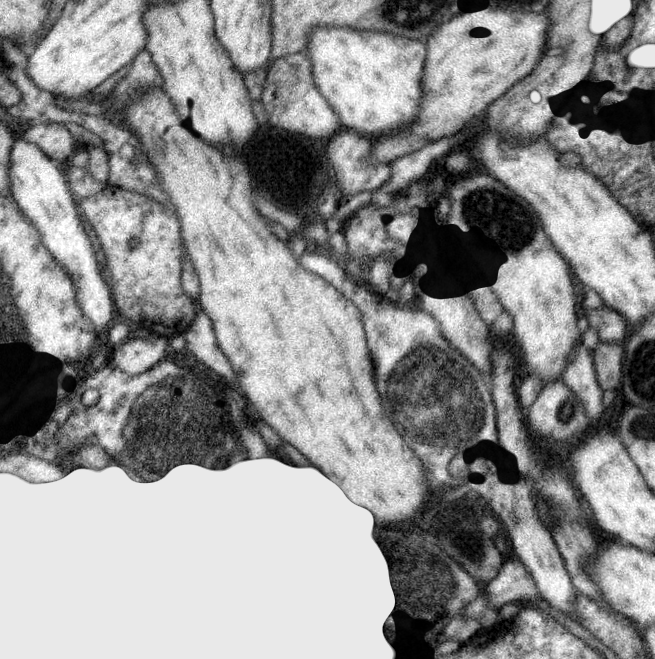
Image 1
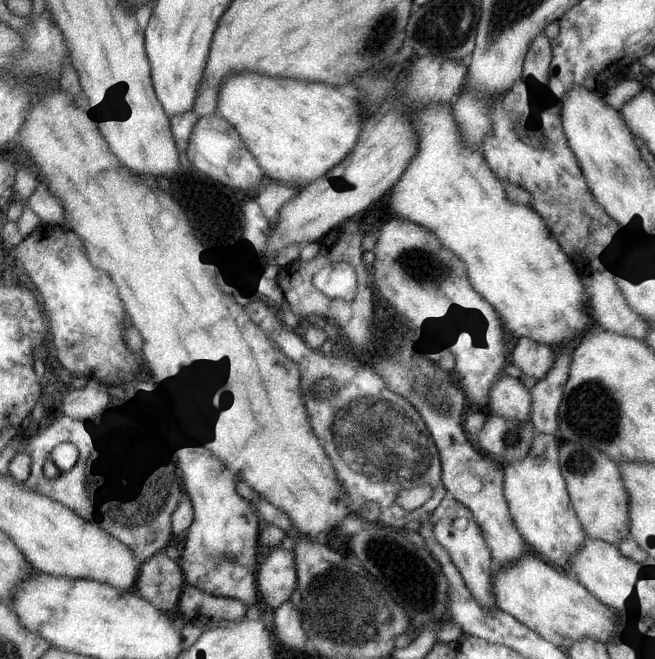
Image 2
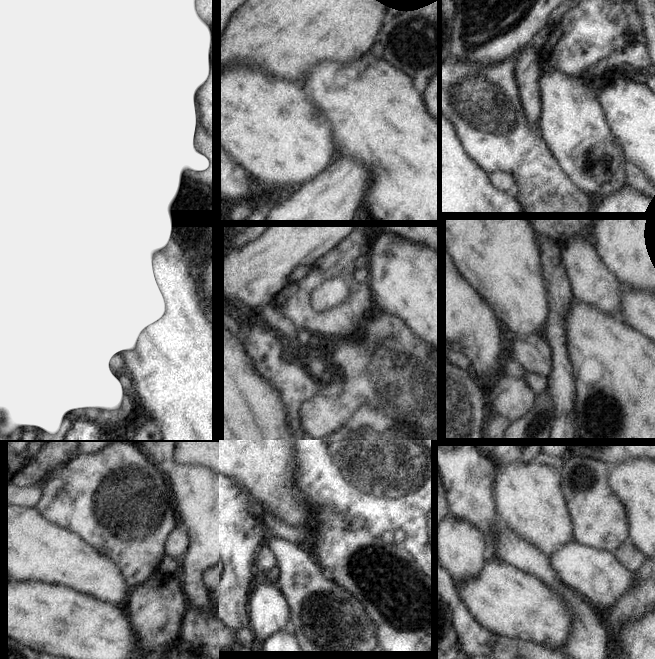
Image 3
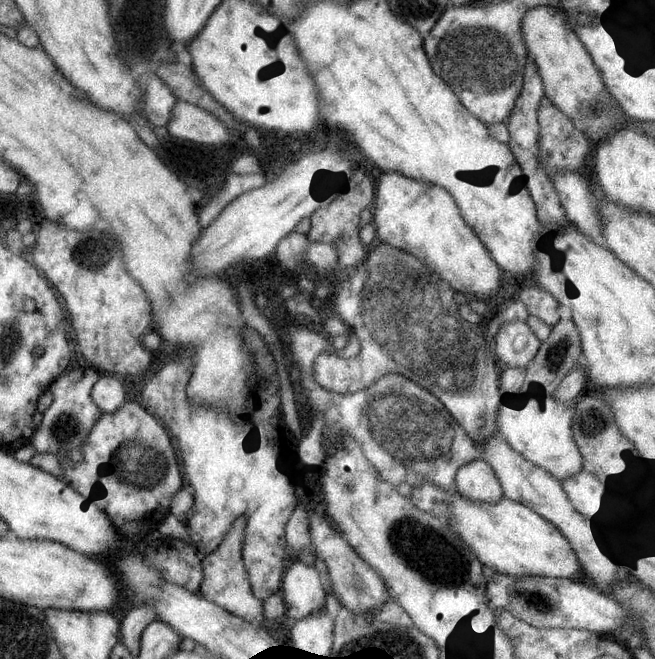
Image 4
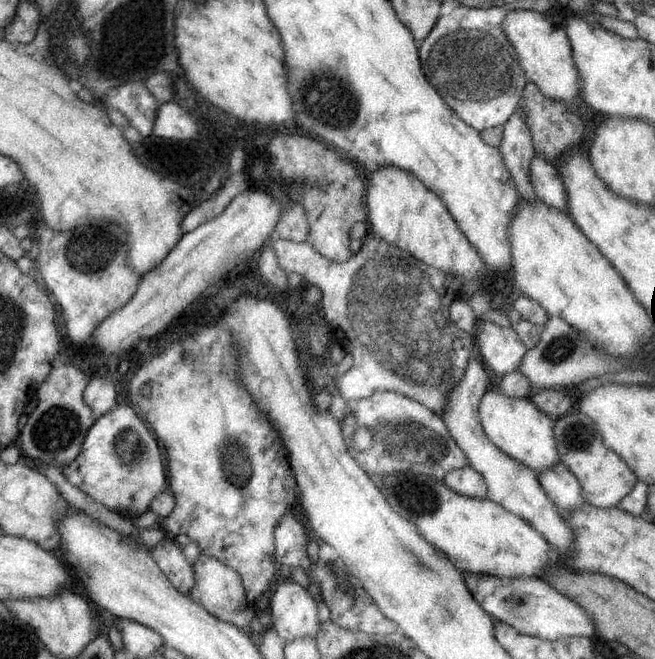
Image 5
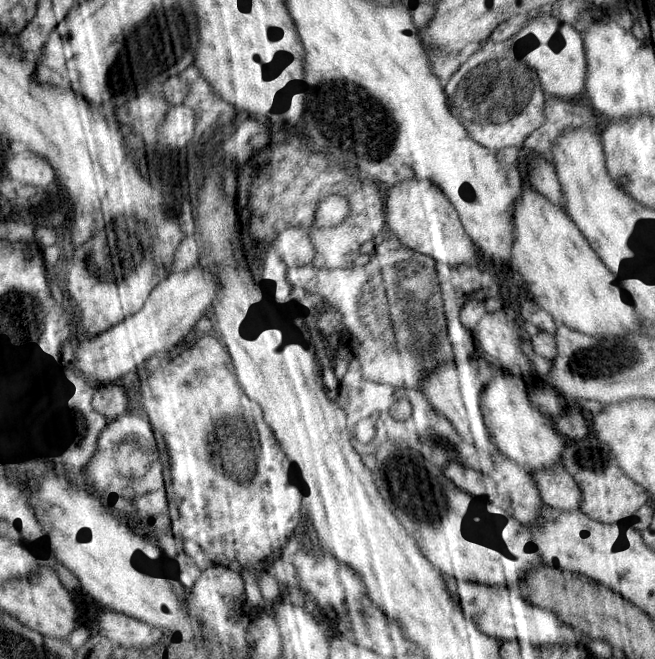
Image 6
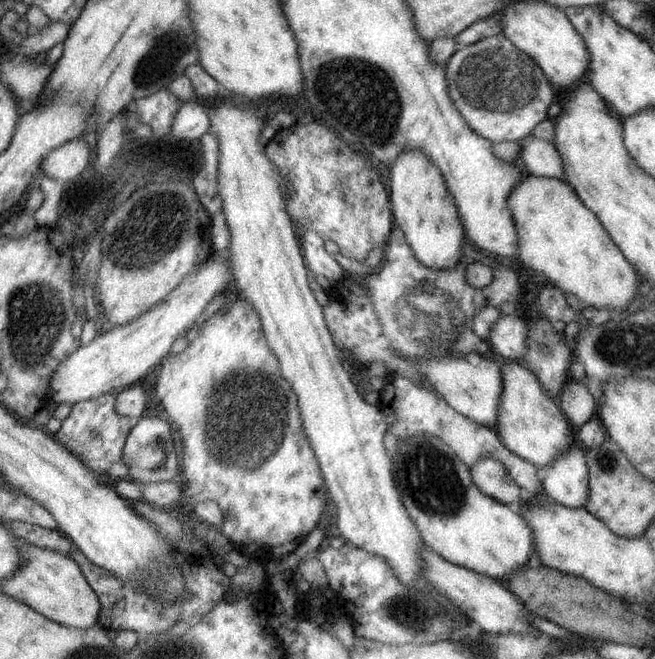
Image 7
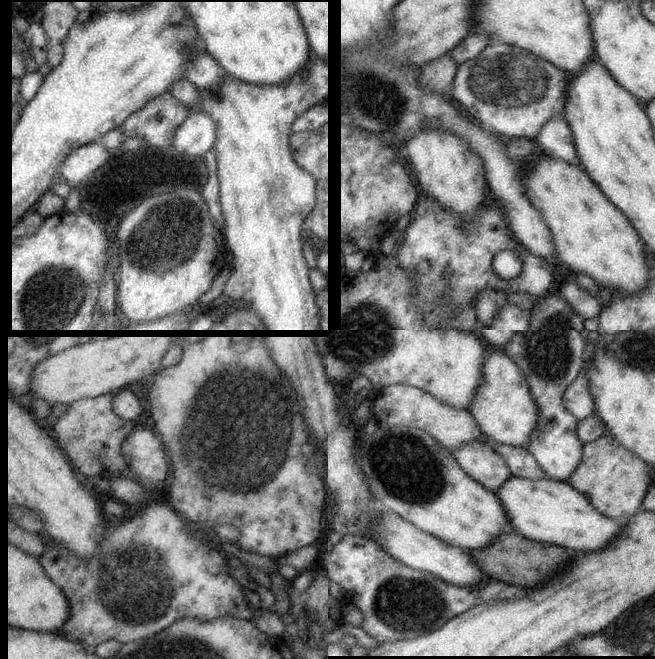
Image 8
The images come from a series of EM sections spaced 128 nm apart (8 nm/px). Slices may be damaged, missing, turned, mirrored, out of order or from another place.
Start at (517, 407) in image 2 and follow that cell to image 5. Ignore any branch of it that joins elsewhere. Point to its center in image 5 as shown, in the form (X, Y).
(501, 350)

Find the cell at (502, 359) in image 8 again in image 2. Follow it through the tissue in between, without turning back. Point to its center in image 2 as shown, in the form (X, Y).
(535, 495)

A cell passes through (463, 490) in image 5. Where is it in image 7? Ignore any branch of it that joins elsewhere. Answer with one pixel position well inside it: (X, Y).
(488, 474)

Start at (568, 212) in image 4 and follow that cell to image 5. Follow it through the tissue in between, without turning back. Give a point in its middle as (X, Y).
(545, 178)

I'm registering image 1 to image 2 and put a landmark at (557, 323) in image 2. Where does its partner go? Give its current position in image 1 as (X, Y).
(616, 270)

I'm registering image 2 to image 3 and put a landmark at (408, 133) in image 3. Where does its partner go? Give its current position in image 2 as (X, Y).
(426, 124)

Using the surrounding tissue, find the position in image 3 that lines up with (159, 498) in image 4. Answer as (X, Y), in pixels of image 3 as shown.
(144, 537)

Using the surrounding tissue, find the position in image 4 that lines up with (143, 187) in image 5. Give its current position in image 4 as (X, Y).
(147, 185)

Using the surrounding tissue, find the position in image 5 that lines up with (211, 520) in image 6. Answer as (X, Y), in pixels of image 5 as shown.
(207, 518)

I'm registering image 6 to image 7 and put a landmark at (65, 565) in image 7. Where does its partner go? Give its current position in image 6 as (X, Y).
(33, 564)

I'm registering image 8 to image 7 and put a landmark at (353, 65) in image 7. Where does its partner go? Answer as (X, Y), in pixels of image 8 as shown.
(369, 70)

